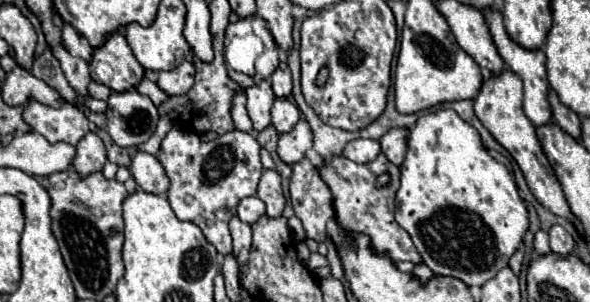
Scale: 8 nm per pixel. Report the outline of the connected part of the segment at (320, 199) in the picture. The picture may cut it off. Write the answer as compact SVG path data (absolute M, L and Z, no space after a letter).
M303 157L299 163L293 165L291 203L309 239L323 241L327 237L327 221L333 219L329 201L329 187L321 179L317 167L313 167L307 157Z

